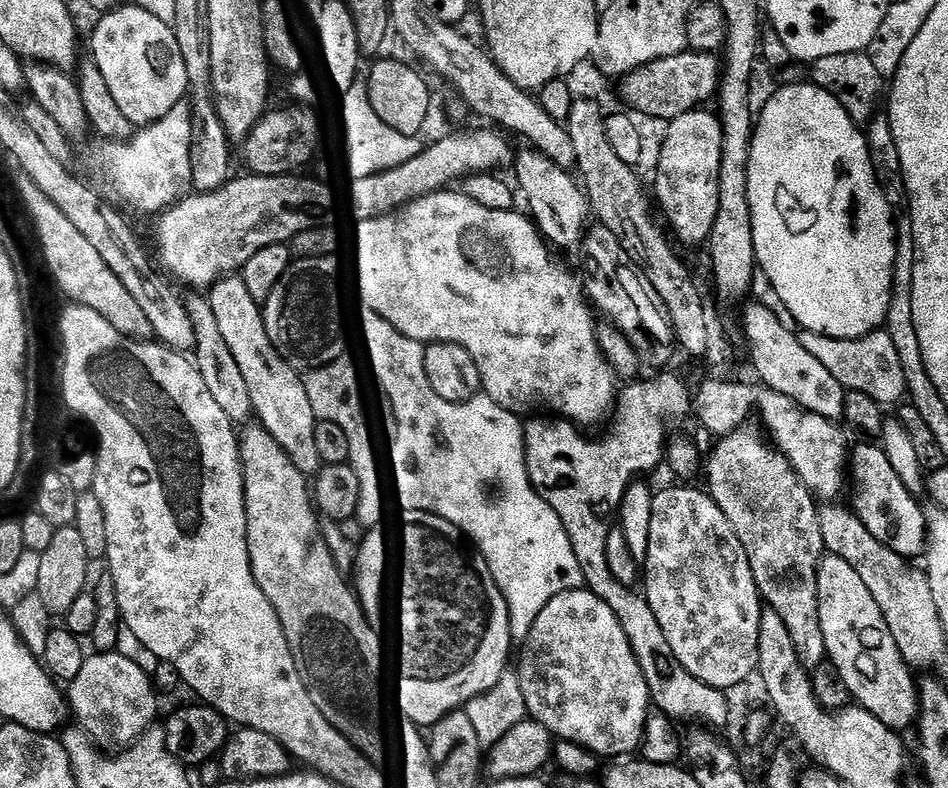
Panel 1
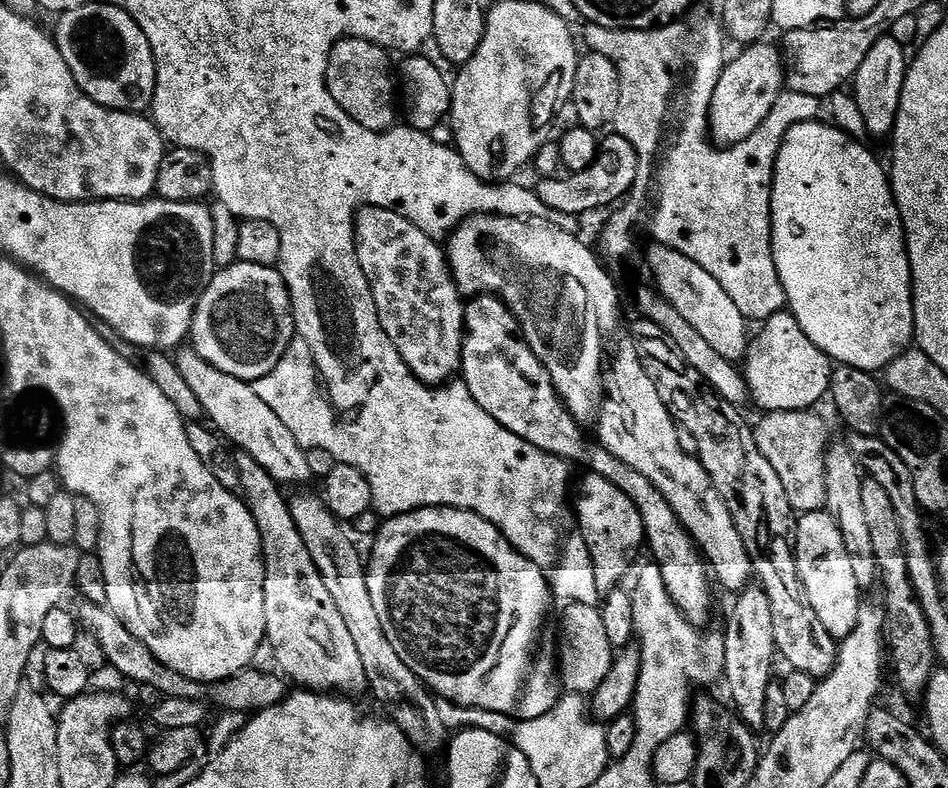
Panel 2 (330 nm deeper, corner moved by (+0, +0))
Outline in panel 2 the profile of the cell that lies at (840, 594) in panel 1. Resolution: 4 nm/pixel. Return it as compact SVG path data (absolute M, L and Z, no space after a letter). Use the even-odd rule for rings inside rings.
M831 511L805 512L796 522L796 565L810 606L818 610L818 618L837 642L854 630L860 618L860 580L856 577L857 561L846 550L842 530Z

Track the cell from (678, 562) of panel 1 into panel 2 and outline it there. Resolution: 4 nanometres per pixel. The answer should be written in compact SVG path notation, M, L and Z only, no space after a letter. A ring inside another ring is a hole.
M491 294L474 296L465 303L464 349L460 367L462 382L470 390L474 402L478 402L478 406L482 406L482 410L486 410L486 414L490 414L490 418L494 418L506 430L518 434L518 438L530 442L530 446L538 446L538 450L554 454L561 460L569 462L577 460L578 463L585 464L589 473L606 478L606 482L614 482L614 486L618 486L618 490L622 490L622 494L626 494L636 503L636 509L644 523L647 547L652 547L653 554L657 556L653 557L660 565L660 573L666 582L668 593L688 620L697 626L704 626L708 615L712 612L712 584L714 585L714 580L710 575L710 568L705 557L696 541L692 539L692 533L684 527L684 523L676 516L676 511L672 509L668 499L656 489L654 482L650 482L650 478L638 474L638 470L634 470L634 466L626 466L626 462L622 462L622 458L614 458L614 454L610 454L600 447L599 443L593 442L591 439L588 441L584 437L585 429L572 417L568 407L556 393L556 387L546 366L542 366L542 362L538 362L534 350L530 350L530 346L520 335L520 324L499 296Z

